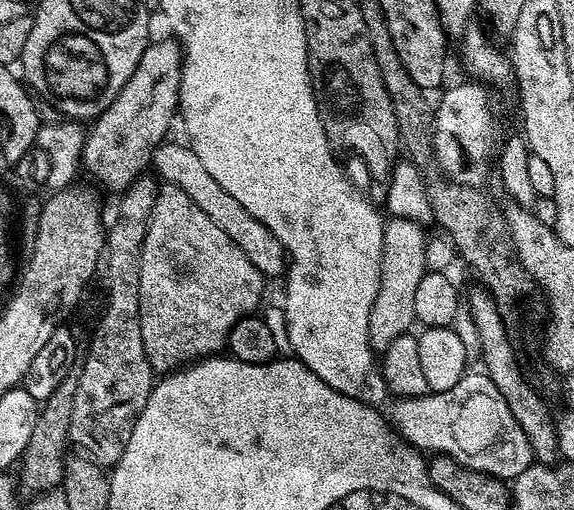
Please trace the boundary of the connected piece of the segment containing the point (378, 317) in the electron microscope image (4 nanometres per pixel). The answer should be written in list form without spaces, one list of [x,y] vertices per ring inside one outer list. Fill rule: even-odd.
[[[391,217],[385,223],[386,231],[384,232],[384,244],[382,245],[382,263],[380,264],[380,288],[376,292],[376,300],[372,304],[372,312],[368,320],[368,336],[370,337],[370,347],[375,352],[385,352],[388,344],[396,340],[402,334],[411,329],[410,325],[415,325],[416,319],[416,288],[420,285],[420,280],[425,276],[426,266],[426,245],[428,235],[422,230],[423,227],[412,220]]]

